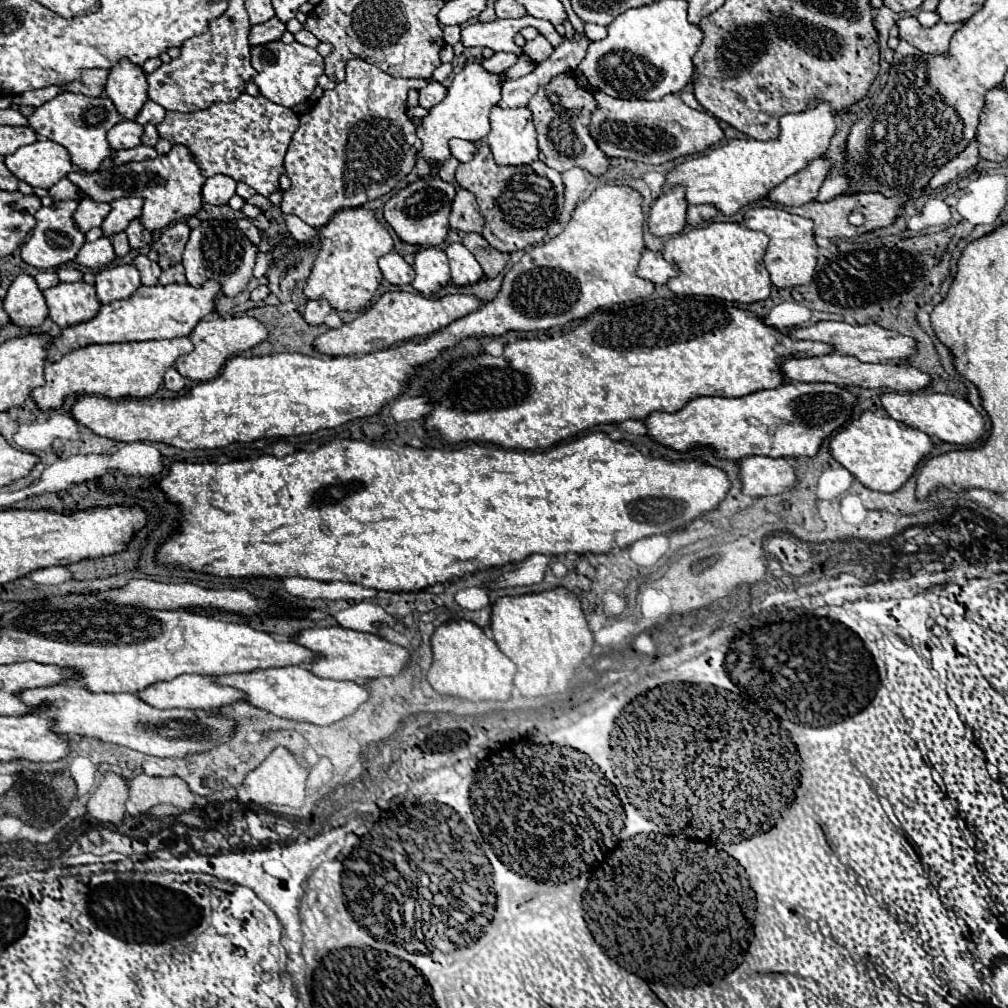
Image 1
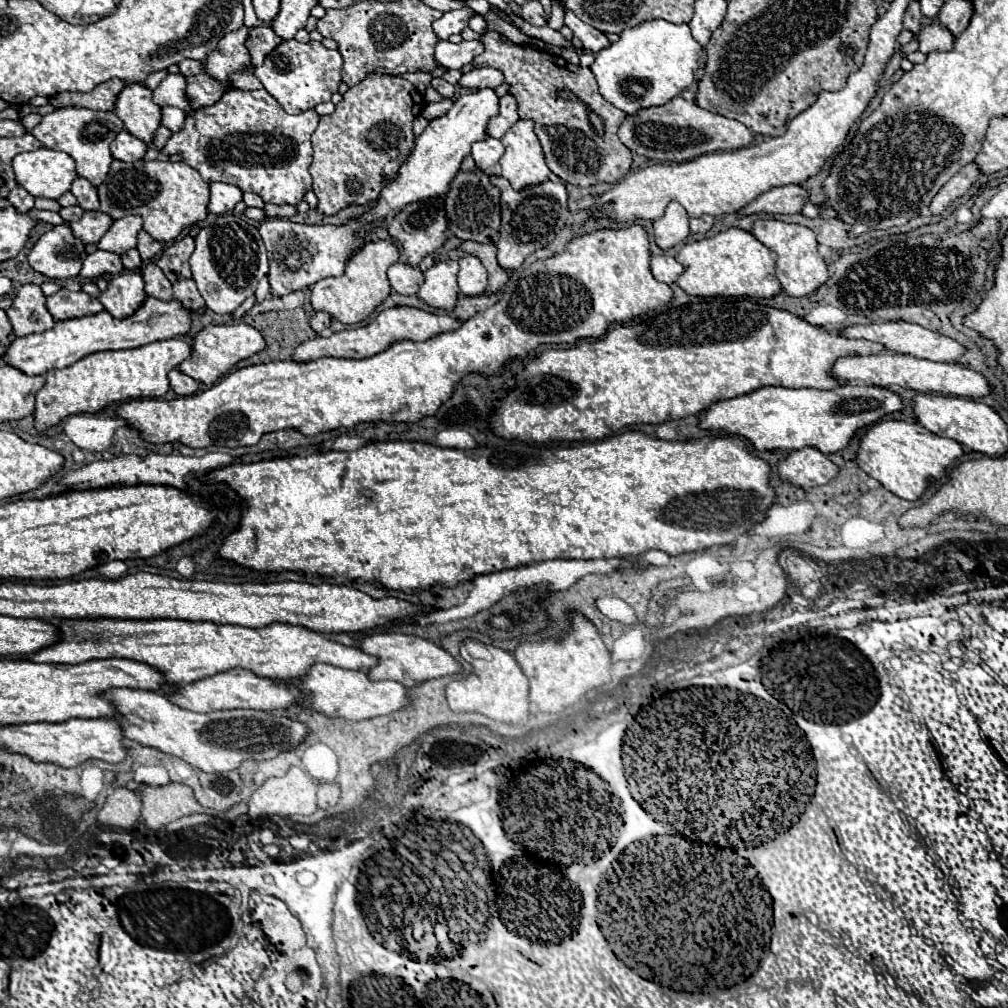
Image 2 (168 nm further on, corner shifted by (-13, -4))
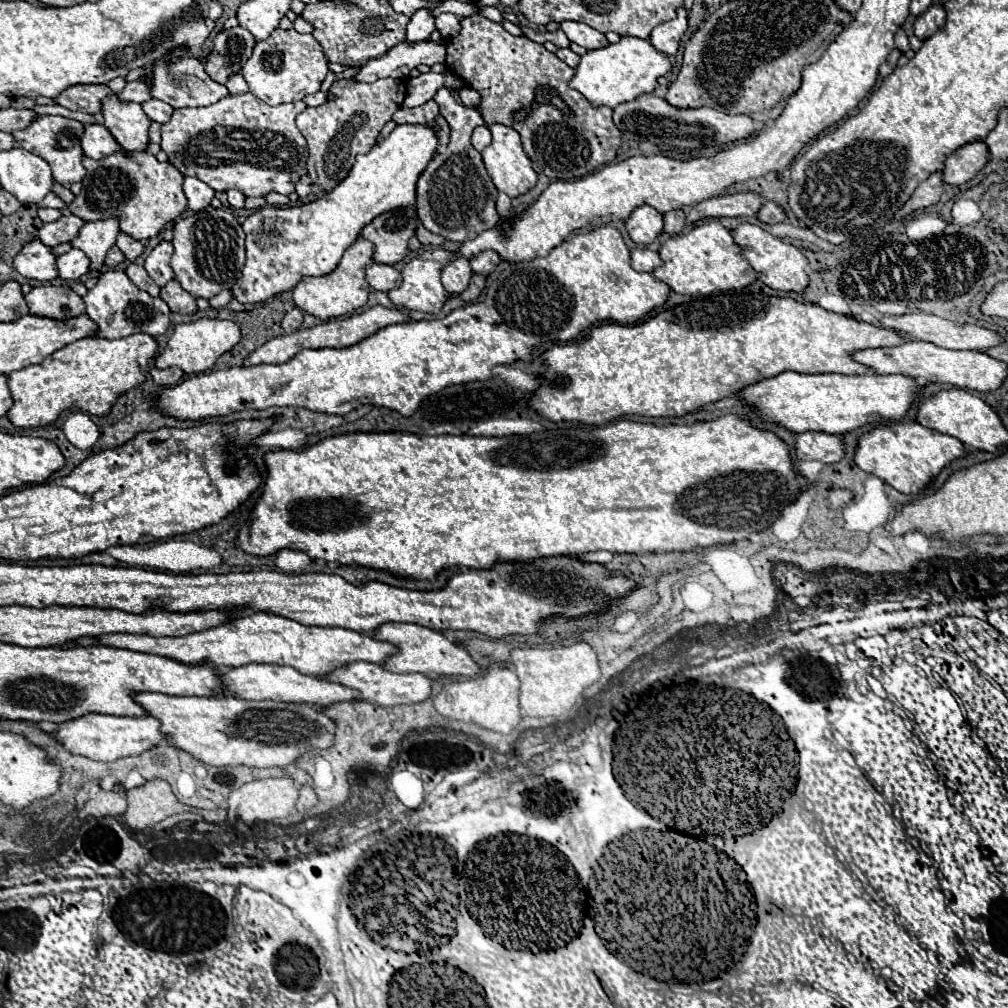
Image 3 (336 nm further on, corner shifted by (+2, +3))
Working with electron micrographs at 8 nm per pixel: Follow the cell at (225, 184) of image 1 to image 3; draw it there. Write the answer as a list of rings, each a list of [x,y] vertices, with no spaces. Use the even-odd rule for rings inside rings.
[[[184,178],[184,194],[188,198],[188,208],[194,212],[204,210],[214,198],[214,190],[198,178]]]

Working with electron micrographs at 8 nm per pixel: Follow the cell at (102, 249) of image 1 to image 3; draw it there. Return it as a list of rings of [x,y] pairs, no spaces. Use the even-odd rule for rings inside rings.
[[[72,248],[70,252],[62,254],[56,258],[56,268],[58,268],[58,276],[62,280],[78,280],[80,276],[84,276],[88,272],[88,258],[84,256],[84,252]]]

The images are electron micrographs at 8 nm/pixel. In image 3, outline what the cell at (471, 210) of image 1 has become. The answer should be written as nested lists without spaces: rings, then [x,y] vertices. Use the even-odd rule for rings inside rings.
[[[442,86],[436,92],[434,100],[440,104],[440,114],[448,120],[452,132],[446,150],[436,154],[418,178],[416,214],[422,226],[432,234],[438,234],[452,242],[466,242],[476,238],[480,232],[494,228],[500,220],[496,212],[498,190],[484,168],[480,152],[470,142],[474,128],[484,124],[484,120],[478,110],[456,104],[456,100],[452,98],[452,90],[448,86]]]

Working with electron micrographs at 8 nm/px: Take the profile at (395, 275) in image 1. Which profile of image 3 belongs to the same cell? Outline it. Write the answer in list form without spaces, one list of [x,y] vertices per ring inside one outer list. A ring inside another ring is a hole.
[[[370,264],[366,268],[366,282],[370,284],[370,288],[380,290],[380,292],[390,292],[392,288],[400,286],[402,274],[394,268],[394,266],[386,266],[386,264]]]

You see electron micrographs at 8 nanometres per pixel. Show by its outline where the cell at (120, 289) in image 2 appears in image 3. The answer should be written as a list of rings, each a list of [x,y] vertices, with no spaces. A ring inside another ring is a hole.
[[[106,270],[100,274],[98,284],[84,296],[86,314],[96,322],[98,338],[124,338],[136,332],[160,336],[170,326],[170,308],[162,298],[152,298],[140,292],[126,276],[124,270]]]

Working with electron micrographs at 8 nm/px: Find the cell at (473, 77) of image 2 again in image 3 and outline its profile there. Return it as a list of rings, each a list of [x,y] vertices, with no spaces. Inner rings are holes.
[[[428,72],[428,74],[420,74],[418,78],[408,78],[408,94],[402,102],[404,108],[414,108],[414,106],[422,106],[428,100],[432,100],[432,96],[436,94],[436,90],[440,86],[448,84],[448,88],[462,88],[464,82],[458,76],[452,76],[452,72],[444,72],[444,74],[436,74],[436,72]]]

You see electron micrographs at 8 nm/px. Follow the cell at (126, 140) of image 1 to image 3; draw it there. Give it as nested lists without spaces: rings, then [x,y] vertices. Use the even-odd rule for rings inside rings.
[[[92,124],[92,126],[84,128],[84,136],[82,136],[84,156],[100,160],[100,158],[106,158],[106,156],[114,154],[116,150],[118,150],[118,144],[116,144],[114,136],[108,132],[106,126]]]

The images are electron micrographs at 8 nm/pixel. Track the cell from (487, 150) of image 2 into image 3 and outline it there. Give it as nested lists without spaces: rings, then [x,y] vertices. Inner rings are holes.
[[[478,126],[478,128],[474,130],[474,134],[472,134],[472,146],[474,146],[476,150],[484,150],[490,142],[492,142],[490,130],[488,130],[486,126]]]

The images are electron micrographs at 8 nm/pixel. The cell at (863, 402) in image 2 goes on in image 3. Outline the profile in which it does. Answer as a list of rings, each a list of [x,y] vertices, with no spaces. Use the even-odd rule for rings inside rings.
[[[782,372],[738,392],[766,422],[778,422],[790,432],[846,434],[880,420],[902,420],[922,386],[910,376],[848,376],[848,374],[798,374]]]

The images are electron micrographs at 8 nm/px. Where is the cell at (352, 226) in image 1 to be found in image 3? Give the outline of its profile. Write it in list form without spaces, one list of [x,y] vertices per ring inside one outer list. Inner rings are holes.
[[[358,238],[342,256],[340,264],[336,266],[334,272],[326,274],[324,278],[302,278],[296,288],[294,288],[294,304],[306,312],[306,314],[312,314],[320,320],[328,320],[328,318],[340,318],[344,314],[350,314],[358,308],[362,308],[368,300],[368,294],[370,294],[370,288],[368,288],[368,282],[364,280],[364,270],[366,266],[372,262],[372,252],[374,252],[374,246],[364,240],[364,238]]]

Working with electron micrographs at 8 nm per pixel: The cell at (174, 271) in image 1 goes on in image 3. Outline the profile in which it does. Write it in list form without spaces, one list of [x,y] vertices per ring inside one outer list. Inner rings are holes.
[[[170,280],[162,292],[160,292],[160,298],[170,306],[172,312],[178,312],[178,314],[194,314],[198,310],[196,306],[196,298],[192,294],[188,294],[178,280]]]

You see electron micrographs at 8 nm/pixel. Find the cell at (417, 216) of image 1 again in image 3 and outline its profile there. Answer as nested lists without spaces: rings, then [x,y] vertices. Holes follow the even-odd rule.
[[[400,208],[374,218],[368,226],[360,230],[360,236],[374,244],[374,262],[396,264],[406,256],[408,240],[414,236],[414,228],[416,210]]]

